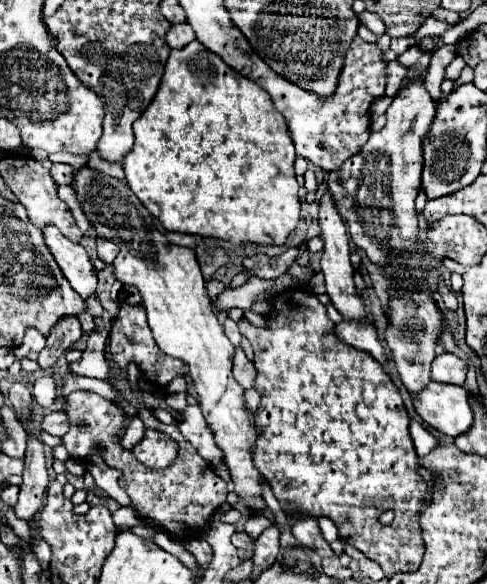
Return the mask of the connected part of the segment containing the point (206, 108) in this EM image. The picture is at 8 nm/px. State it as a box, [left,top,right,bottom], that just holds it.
[123,40,301,246]

